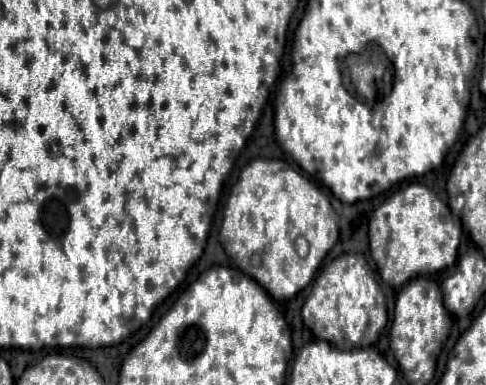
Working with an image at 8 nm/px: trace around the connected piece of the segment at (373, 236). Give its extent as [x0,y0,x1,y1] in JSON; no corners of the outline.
[370,182,462,286]

